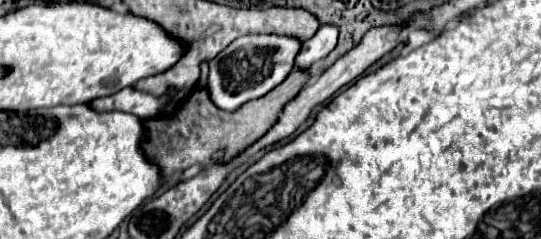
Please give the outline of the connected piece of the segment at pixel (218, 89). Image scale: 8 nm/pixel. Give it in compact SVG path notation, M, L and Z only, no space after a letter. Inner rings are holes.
M247 34L229 44L215 60L209 62L209 92L211 100L221 110L233 112L245 102L265 96L269 90L279 86L293 70L295 54L301 42L289 36L277 34Z

